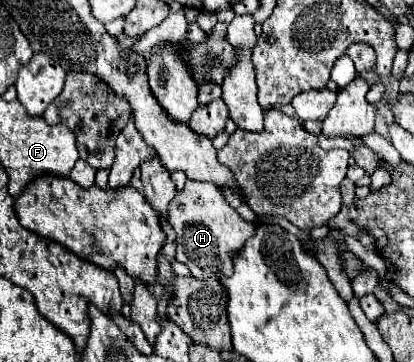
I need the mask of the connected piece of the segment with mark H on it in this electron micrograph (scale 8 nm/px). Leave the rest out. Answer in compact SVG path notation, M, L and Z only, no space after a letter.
M186 180L186 186L176 192L168 206L168 224L176 232L176 260L186 264L196 278L232 274L232 252L240 250L254 232L254 226L238 216L216 184L198 180Z

